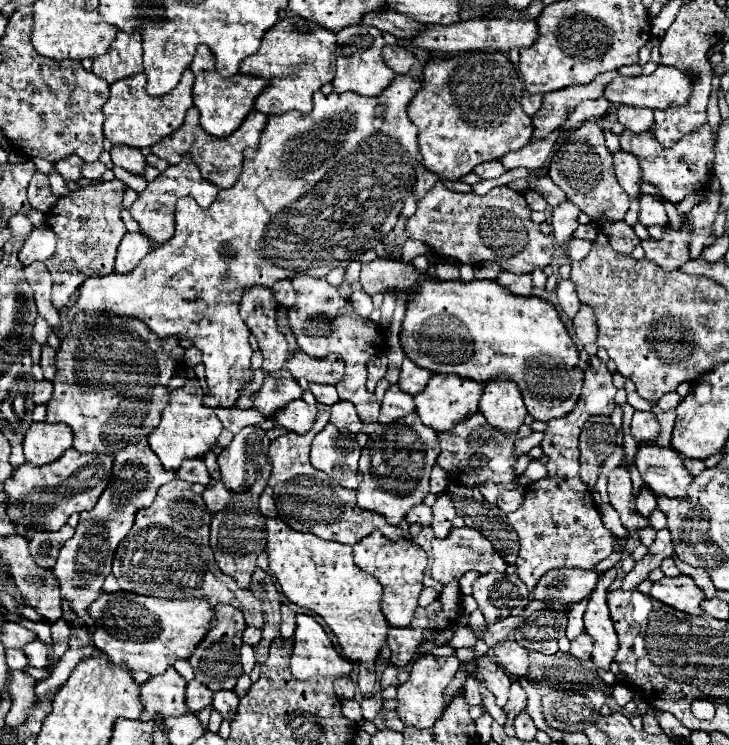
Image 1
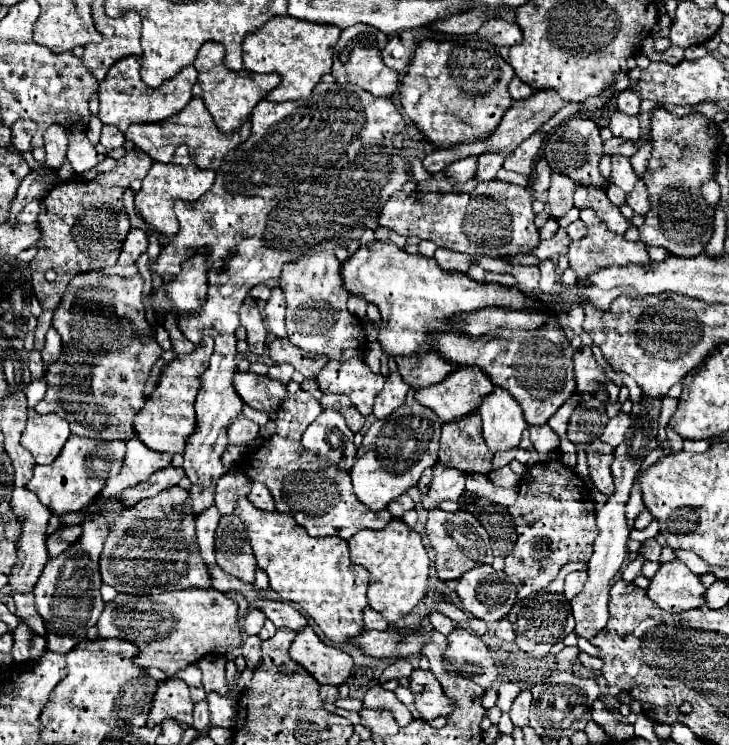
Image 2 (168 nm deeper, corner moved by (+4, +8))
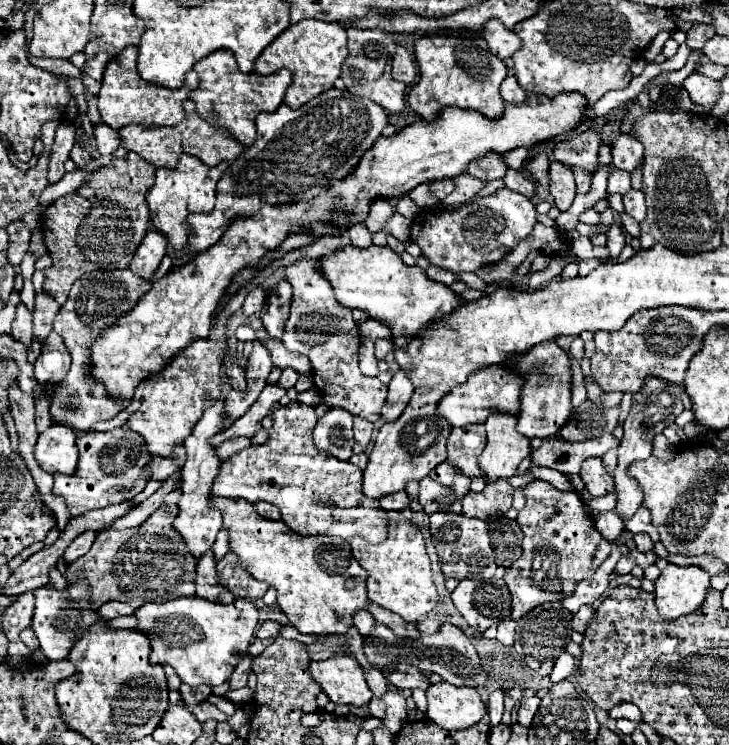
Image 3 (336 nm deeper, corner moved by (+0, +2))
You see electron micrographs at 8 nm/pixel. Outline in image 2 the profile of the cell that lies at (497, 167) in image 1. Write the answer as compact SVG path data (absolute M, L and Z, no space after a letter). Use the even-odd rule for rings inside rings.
M470 156L470 158L466 158L466 160L456 160L456 162L452 162L452 164L444 170L444 174L446 174L446 178L448 178L452 184L462 184L462 182L466 182L466 180L470 180L470 178L474 176L476 166L478 166L476 158Z

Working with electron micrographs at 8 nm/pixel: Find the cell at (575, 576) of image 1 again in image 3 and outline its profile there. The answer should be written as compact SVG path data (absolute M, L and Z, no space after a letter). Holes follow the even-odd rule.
M623 532L618 540L620 543L611 545L612 551L609 557L605 560L605 563L601 564L596 574L594 574L590 580L578 582L574 594L570 594L570 596L566 596L566 598L562 600L562 606L564 606L566 610L570 610L572 614L576 614L580 606L584 606L584 604L594 604L594 602L606 592L606 588L609 586L610 572L614 570L621 557L620 544L625 544L627 542L626 540L632 539L633 536L631 532Z

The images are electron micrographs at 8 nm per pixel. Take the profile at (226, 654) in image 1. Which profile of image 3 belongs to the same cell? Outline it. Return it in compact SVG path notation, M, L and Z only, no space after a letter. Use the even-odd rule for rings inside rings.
M210 694L210 698L208 698L220 712L224 712L224 714L228 714L228 716L232 716L234 714L234 710L236 710L236 706L228 700L228 698L224 698L224 696L216 696L216 694Z

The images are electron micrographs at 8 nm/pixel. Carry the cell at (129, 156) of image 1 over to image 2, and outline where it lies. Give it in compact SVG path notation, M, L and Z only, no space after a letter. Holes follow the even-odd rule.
M104 126L104 128L102 128L100 144L102 144L106 150L120 148L124 142L126 142L126 138L124 138L124 134L122 134L118 128L114 128L114 126Z

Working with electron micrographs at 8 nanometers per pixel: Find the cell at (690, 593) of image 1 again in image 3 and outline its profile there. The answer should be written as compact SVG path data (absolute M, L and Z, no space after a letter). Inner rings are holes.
M668 564L656 580L656 608L662 618L672 620L694 614L710 588L710 576L700 566Z

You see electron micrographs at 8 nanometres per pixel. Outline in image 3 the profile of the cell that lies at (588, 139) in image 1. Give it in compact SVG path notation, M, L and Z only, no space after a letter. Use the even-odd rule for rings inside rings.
M586 130L556 142L552 156L570 168L578 166L592 172L598 168L598 148L600 136L594 130Z

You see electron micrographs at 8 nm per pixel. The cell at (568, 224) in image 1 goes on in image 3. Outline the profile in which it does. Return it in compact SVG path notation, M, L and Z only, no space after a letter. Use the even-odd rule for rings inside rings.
M552 160L552 164L550 164L550 194L552 194L554 206L558 210L568 210L576 196L572 170L568 166L562 166L556 160Z

